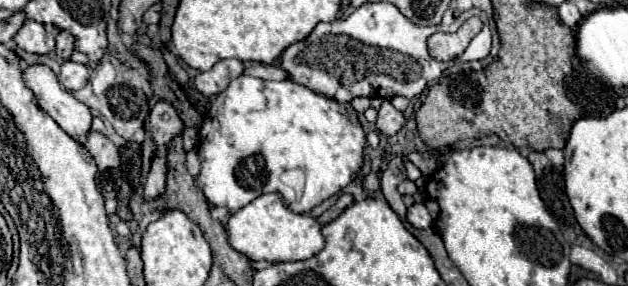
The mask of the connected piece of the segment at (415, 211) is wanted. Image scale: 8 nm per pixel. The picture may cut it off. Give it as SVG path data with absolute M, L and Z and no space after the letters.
M413 203L407 207L407 221L417 229L429 229L433 225L433 219L423 203Z

